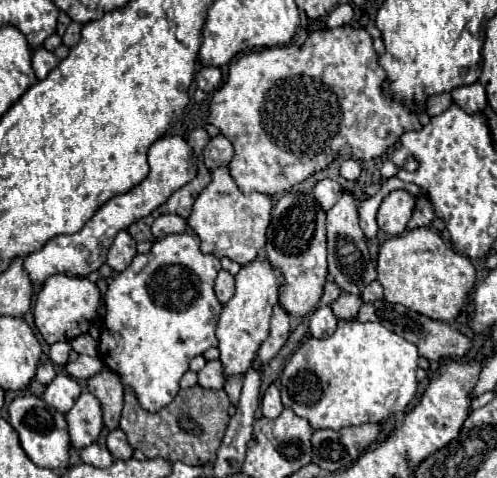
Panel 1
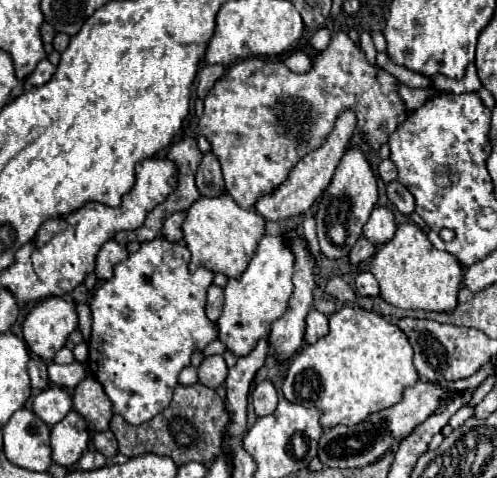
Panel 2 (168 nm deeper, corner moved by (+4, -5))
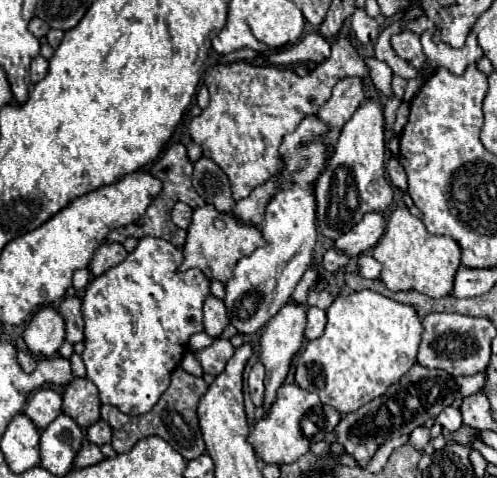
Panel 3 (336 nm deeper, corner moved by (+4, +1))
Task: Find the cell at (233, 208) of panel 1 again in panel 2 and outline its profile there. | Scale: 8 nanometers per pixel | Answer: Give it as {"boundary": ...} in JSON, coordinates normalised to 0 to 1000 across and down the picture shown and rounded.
{"boundary":[[[449,406],[441,414],[400,414],[380,439],[376,456],[368,464],[368,502],[384,527],[384,565],[408,556],[425,565],[429,573],[445,569],[457,582],[481,582],[493,569],[493,556],[501,552],[501,540],[517,527],[521,502],[533,490],[533,460],[513,439],[489,439],[473,427],[473,418],[461,406]]]}

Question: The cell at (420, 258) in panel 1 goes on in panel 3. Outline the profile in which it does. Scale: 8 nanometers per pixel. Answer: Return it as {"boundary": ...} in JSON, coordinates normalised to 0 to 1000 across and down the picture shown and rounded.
{"boundary":[[[799,435],[779,481],[751,519],[751,540],[767,548],[767,590],[791,611],[839,607],[863,623],[895,623],[911,611],[911,582],[928,556],[924,510],[903,494],[871,494],[855,481],[851,464],[835,456],[819,435]]]}

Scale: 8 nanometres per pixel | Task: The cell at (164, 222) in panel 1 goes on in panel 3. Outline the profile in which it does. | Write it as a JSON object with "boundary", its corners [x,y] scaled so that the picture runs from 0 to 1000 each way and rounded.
{"boundary":[[[356,423],[348,431],[348,444],[344,444],[344,460],[352,473],[376,481],[380,473],[380,460],[384,460],[384,431],[376,431],[372,423]]]}

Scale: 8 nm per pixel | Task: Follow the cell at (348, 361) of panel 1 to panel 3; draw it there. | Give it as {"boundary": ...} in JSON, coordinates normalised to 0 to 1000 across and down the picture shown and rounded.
{"boundary":[[[726,607],[698,619],[678,619],[658,649],[658,682],[650,703],[622,711],[618,728],[598,749],[594,803],[622,820],[634,820],[650,845],[674,854],[682,866],[714,862],[746,837],[771,828],[783,808],[799,803],[807,787],[839,757],[839,728],[847,715],[847,669],[831,640],[783,628],[751,607]]]}

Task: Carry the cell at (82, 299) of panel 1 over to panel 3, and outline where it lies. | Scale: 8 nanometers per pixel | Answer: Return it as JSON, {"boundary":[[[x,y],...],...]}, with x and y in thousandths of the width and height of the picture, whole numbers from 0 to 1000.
{"boundary":[[[107,640],[78,644],[46,695],[46,711],[70,749],[103,749],[131,715],[131,669]]]}

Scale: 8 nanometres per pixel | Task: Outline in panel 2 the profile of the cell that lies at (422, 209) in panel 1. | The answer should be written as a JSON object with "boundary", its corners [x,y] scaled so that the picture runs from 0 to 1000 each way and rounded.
{"boundary":[[[799,377],[783,381],[779,385],[779,410],[799,431],[799,439],[807,448],[819,448],[823,452],[835,439],[835,418],[831,418],[827,402],[815,389],[807,389],[807,381],[799,381]]]}

